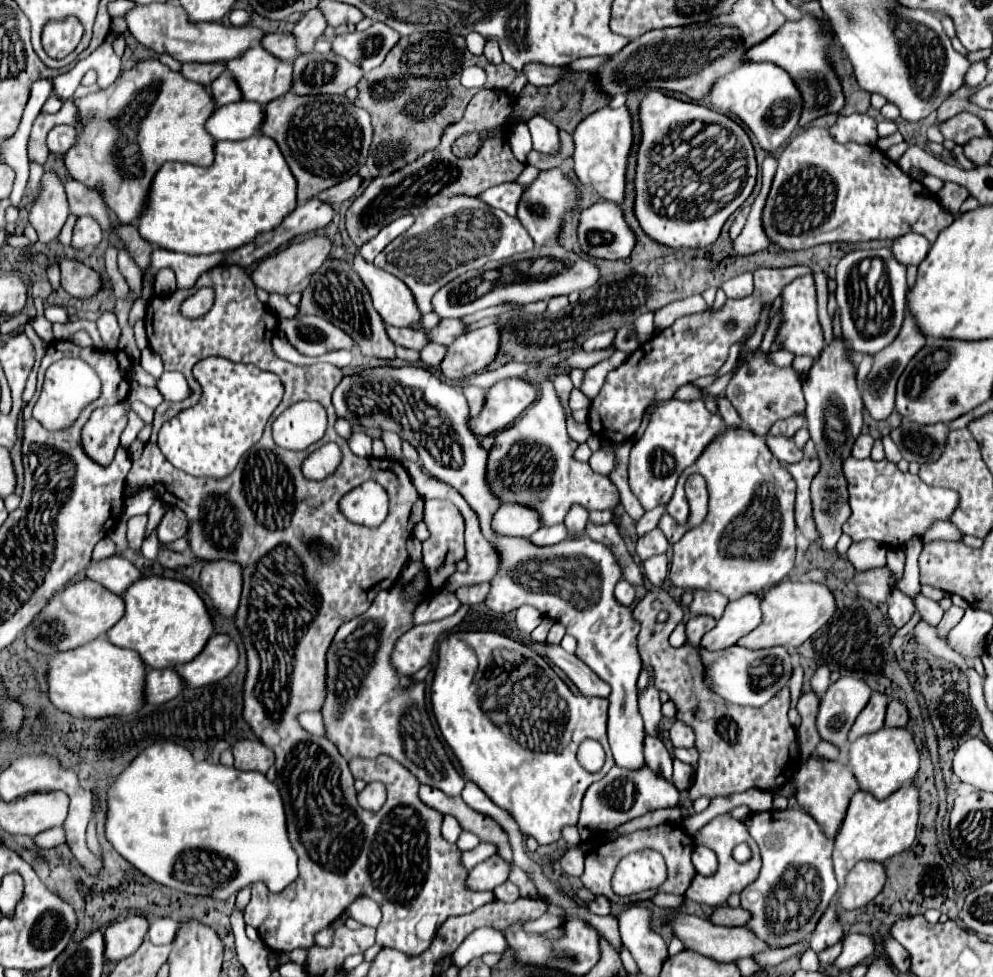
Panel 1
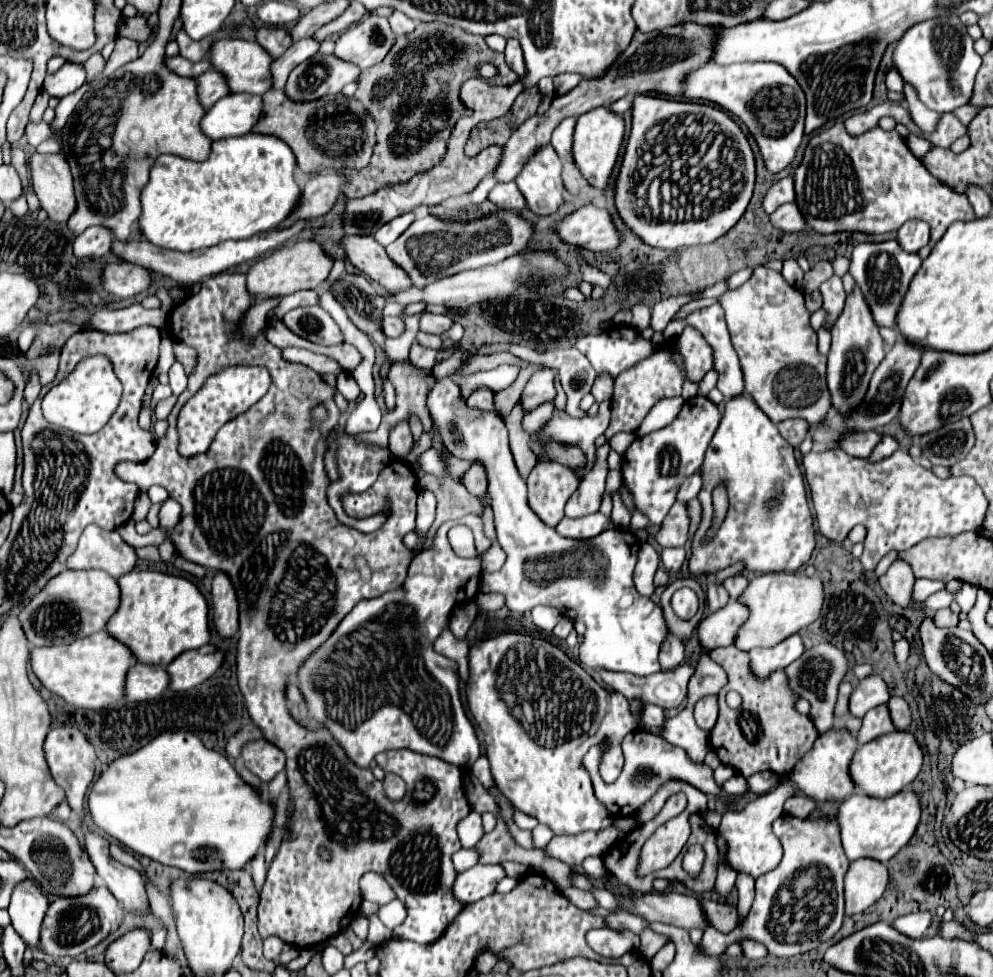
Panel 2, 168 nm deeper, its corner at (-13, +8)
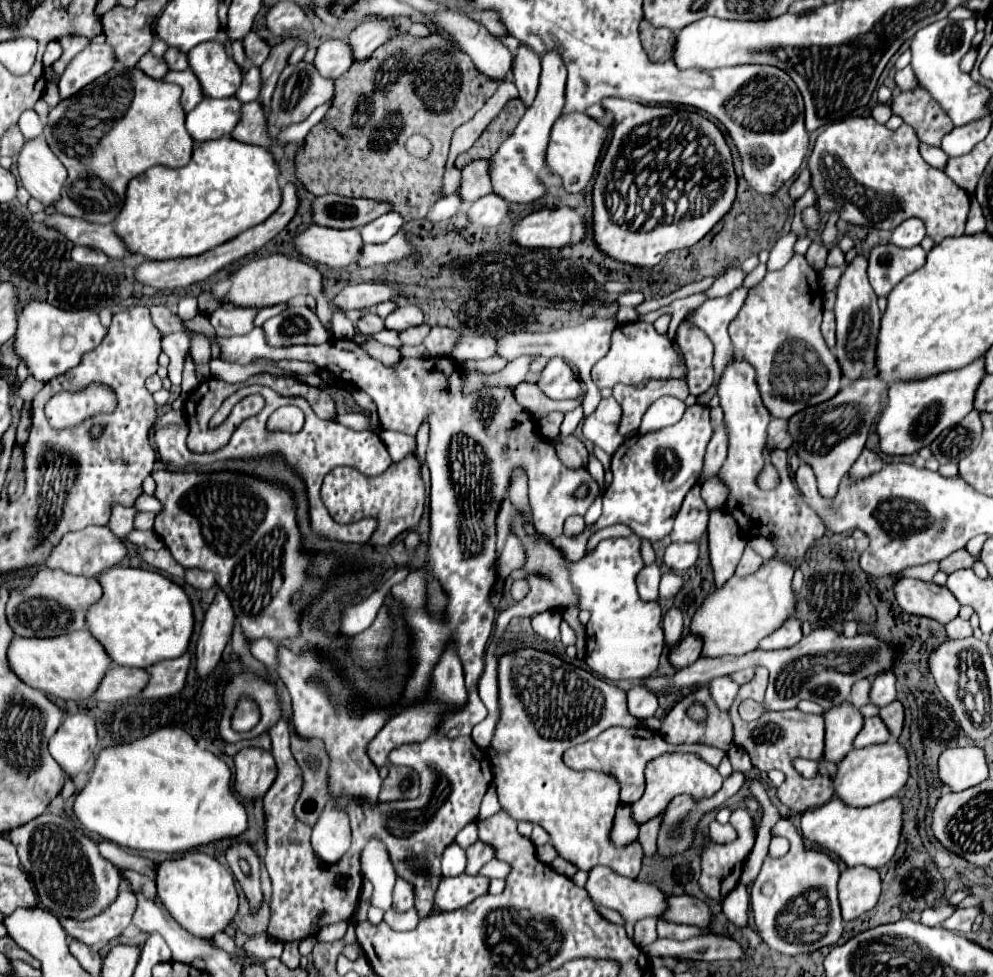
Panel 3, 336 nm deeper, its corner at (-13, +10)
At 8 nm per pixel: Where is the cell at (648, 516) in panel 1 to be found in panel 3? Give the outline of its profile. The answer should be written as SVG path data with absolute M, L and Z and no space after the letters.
M721 425L721 427L713 433L713 437L711 437L709 445L707 445L705 465L703 465L701 477L707 479L707 477L715 475L715 473L721 469L725 457L727 457L727 429L725 429L725 425Z

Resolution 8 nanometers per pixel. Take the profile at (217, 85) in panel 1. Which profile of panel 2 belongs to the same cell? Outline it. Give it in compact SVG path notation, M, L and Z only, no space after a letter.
M213 69L199 75L195 81L199 89L199 101L205 103L205 109L217 103L219 97L225 97L231 93L231 89L227 89L227 81L223 79L223 75L219 75L219 71L213 71Z

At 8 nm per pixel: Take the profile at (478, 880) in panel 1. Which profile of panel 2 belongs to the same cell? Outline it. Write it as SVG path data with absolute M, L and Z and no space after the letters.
M477 863L469 871L463 871L457 875L453 885L455 897L465 905L475 903L477 899L491 895L503 877L505 877L505 871L501 865Z

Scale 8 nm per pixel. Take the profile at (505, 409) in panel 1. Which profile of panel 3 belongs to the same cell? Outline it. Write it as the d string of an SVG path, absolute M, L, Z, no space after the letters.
M555 357L547 363L543 369L537 387L549 397L549 399L577 399L581 395L581 385L577 375L571 371L571 367Z

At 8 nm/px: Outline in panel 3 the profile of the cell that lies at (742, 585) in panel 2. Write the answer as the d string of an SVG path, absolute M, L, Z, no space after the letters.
M749 545L745 547L745 553L743 553L743 557L741 557L741 561L739 561L739 565L737 565L737 571L735 571L735 575L739 575L739 577L745 577L745 575L751 575L751 573L755 573L757 569L759 569L759 565L763 563L763 557L759 555L759 553L755 553Z

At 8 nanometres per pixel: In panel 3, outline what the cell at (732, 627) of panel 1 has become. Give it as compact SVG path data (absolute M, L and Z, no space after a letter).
M687 635L683 641L679 641L669 653L667 653L667 661L671 667L675 669L683 669L691 663L695 663L701 657L701 645L703 641L699 637Z

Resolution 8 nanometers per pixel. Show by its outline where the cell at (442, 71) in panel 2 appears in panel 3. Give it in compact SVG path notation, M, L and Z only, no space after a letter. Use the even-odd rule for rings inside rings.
M399 35L377 47L369 59L353 63L351 69L335 81L333 105L329 107L323 121L309 131L307 139L297 149L297 181L313 195L337 193L343 197L389 201L391 211L399 213L405 223L423 219L429 207L441 197L443 171L453 131L483 107L491 93L495 93L497 85L499 81L479 75L473 61L461 49L453 47L451 41L439 35ZM413 133L423 133L433 143L433 153L427 161L415 159L405 151L405 141Z

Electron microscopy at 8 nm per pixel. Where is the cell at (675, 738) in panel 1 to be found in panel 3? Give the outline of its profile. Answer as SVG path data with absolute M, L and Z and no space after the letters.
M725 675L725 677L713 679L709 687L711 687L711 695L713 695L715 703L721 709L727 711L731 707L731 703L733 703L733 699L735 699L735 695L737 695L737 691L739 691L741 685L737 681L733 681L729 675Z

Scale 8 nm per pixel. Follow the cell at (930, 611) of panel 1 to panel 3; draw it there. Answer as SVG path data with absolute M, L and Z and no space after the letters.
M961 617L953 619L951 623L947 623L945 629L947 629L947 635L951 639L965 639L965 637L971 637L973 635L973 627L969 625L969 621L965 621Z

